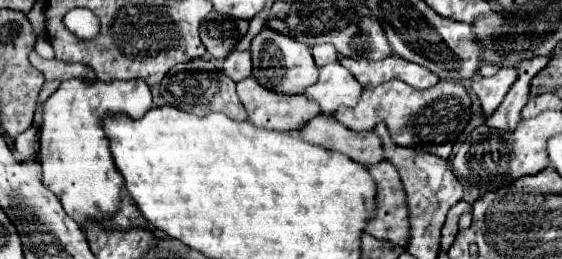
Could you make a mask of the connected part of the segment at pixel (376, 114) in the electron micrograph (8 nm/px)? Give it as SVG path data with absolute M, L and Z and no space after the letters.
M389 80L377 88L363 90L361 100L353 108L341 106L333 112L333 118L347 126L349 130L361 132L371 130L375 124L385 122L391 140L397 146L413 148L417 152L431 152L441 158L449 158L451 148L469 120L469 96L465 88L457 82L437 82L427 90L417 90L401 80Z

